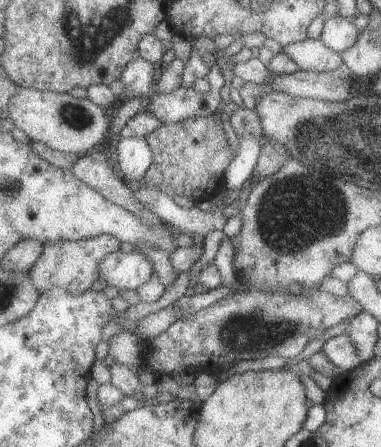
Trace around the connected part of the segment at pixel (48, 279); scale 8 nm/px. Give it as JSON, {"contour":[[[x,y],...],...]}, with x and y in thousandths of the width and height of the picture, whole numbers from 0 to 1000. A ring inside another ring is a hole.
{"contour":[[[291,523],[265,526],[249,532],[231,532],[205,539],[181,541],[181,537],[155,537],[150,546],[126,541],[115,546],[118,559],[81,600],[81,626],[92,644],[113,658],[139,640],[160,640],[192,658],[228,653],[260,624],[260,595],[276,579],[276,573],[307,564],[318,555],[318,537]]]}

